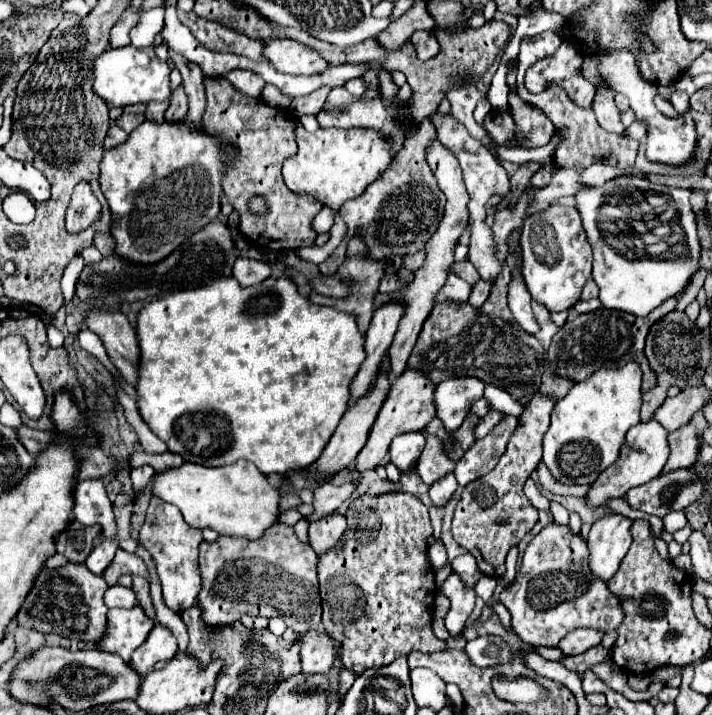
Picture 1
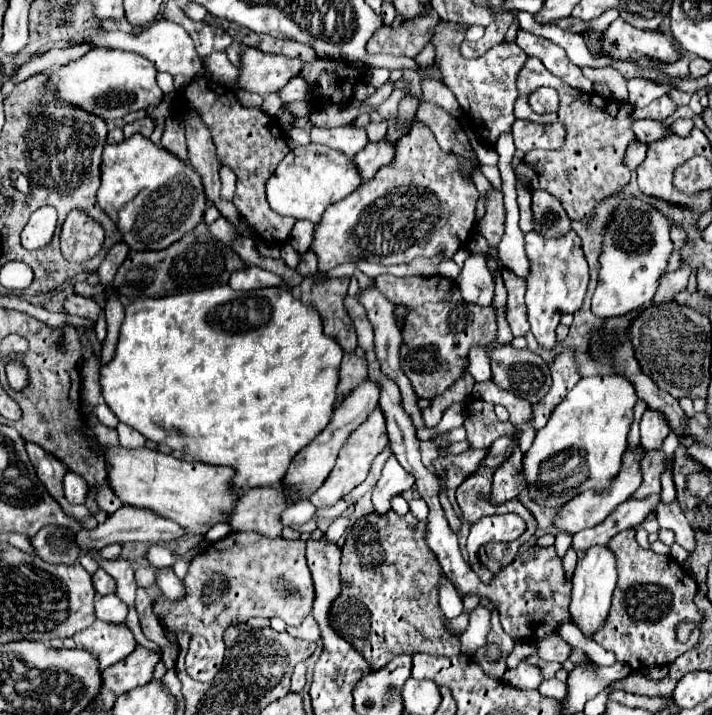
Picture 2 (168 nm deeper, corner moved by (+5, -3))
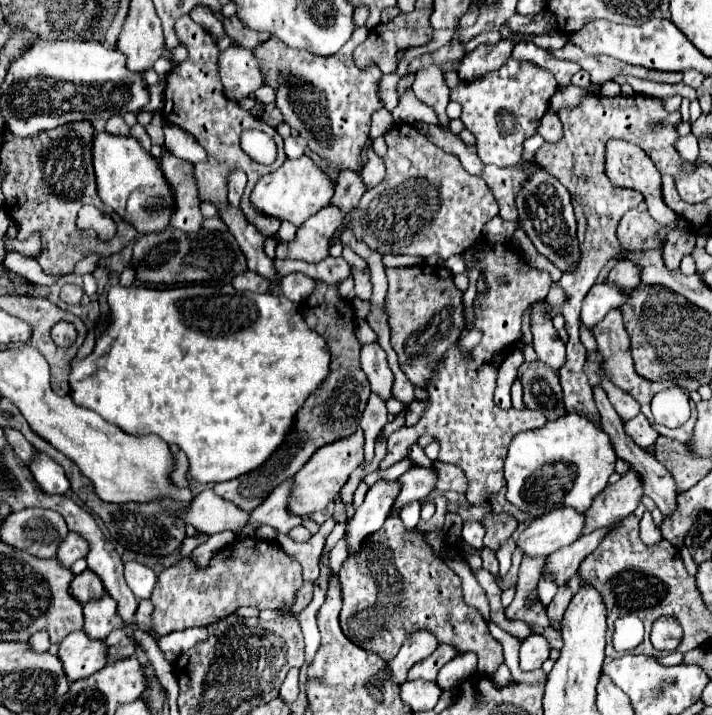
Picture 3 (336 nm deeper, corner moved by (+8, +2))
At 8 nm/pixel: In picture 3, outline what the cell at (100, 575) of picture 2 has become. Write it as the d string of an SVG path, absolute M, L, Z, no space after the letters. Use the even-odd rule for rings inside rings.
M84 570L82 574L78 574L72 582L70 582L70 588L68 592L72 594L72 598L76 598L82 606L94 598L102 598L104 596L104 586L100 582L100 578L90 572L90 570Z

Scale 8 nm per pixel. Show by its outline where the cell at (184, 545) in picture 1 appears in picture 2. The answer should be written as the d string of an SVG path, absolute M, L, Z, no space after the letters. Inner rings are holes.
M171 565L157 569L155 581L157 581L157 587L163 593L163 597L167 597L171 601L183 599L183 595L185 595L185 591L183 591L183 579L179 579L175 575L175 571L173 571Z

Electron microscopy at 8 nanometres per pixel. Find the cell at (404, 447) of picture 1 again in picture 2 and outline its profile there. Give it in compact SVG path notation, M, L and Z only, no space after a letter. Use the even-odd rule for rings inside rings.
M391 455L391 459L387 459L387 463L383 465L381 479L377 481L377 485L373 489L373 509L377 513L389 511L391 509L389 499L393 495L401 495L403 491L411 489L413 483L415 483L415 479L411 479L411 475L399 465L395 455Z

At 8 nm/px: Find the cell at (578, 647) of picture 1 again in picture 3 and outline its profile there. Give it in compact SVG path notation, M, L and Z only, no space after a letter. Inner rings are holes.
M540 634L528 636L528 640L524 640L520 646L520 670L530 672L540 668L542 662L548 658L548 654L550 654L550 646L546 638L542 638Z

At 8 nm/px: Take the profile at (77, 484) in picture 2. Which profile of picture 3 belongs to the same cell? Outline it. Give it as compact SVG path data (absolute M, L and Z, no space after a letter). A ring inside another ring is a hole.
M36 452L30 462L30 472L34 474L34 480L40 484L40 488L46 494L66 494L70 488L70 482L62 470L60 464L56 464L48 454Z

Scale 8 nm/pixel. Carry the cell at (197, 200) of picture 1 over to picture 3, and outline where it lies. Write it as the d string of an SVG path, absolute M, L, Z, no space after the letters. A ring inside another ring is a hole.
M96 132L92 140L92 156L98 196L106 206L116 210L142 234L160 232L168 226L170 216L174 212L172 190L156 160L140 146L136 138Z

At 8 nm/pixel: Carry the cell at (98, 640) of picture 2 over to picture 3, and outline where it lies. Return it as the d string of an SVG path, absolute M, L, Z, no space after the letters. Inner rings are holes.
M78 630L62 640L58 648L58 658L64 666L64 674L68 674L68 682L76 682L80 678L88 678L106 666L104 642L88 640L88 636Z

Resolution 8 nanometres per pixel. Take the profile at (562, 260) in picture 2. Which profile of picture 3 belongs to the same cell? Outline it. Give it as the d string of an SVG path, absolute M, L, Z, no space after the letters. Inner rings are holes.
M538 302L532 312L532 334L538 360L558 372L560 366L564 366L566 362L566 348L558 338L552 320L546 316L546 306L542 302Z

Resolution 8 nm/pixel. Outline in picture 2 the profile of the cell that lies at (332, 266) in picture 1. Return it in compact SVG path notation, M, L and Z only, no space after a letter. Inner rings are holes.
M415 123L413 129L399 139L397 153L391 165L381 167L373 179L365 181L357 191L325 211L321 223L315 229L315 239L311 245L311 249L319 257L319 271L331 271L333 267L349 261L393 265L409 263L419 255L435 257L439 251L447 251L449 255L453 255L469 237L479 200L479 192L473 181L464 179L459 173L459 163L459 157L443 153L439 149L433 133L429 127L425 127L425 123Z

